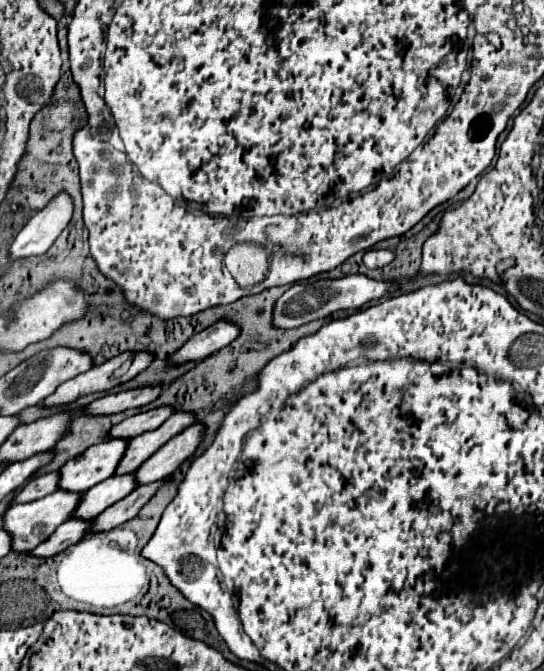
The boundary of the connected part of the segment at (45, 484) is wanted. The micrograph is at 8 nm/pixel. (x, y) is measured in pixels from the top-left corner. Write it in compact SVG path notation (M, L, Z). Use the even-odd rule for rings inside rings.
M46 473L46 475L42 475L42 477L30 479L30 481L12 497L10 505L30 503L30 501L36 501L36 499L46 497L48 493L54 493L54 491L56 491L56 481L58 481L58 473Z

